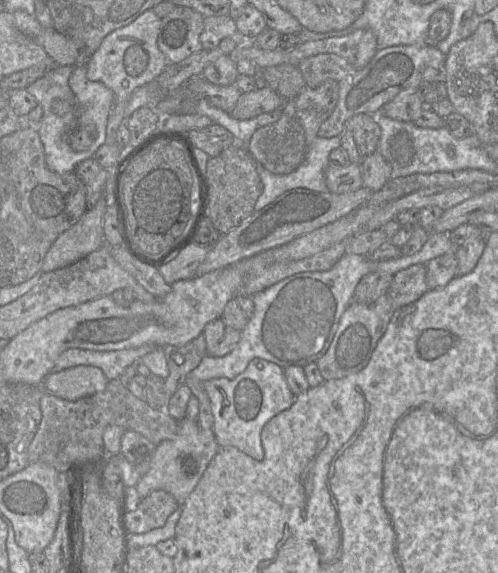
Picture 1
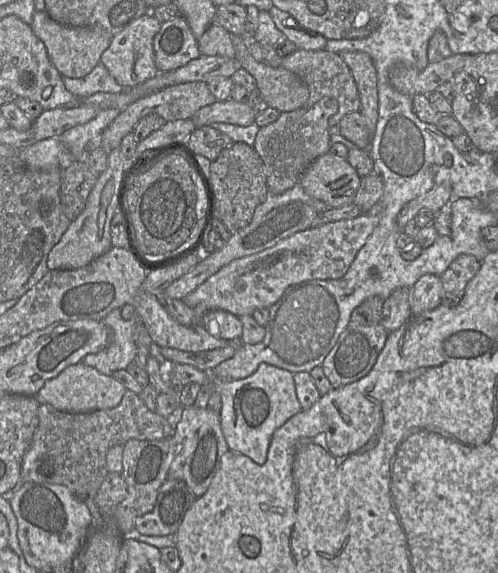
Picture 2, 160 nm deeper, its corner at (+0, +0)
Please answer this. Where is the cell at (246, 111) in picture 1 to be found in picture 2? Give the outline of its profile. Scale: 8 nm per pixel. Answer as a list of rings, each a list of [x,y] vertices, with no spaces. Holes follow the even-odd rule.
[[[229,98],[201,108],[191,120],[197,128],[210,126],[213,123],[249,126],[254,123],[258,111],[246,103],[236,102]]]

